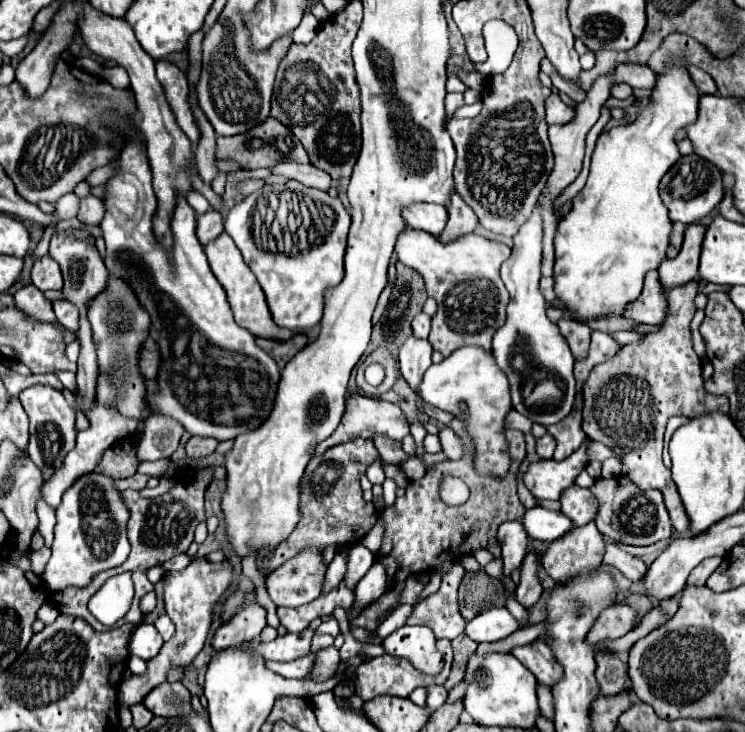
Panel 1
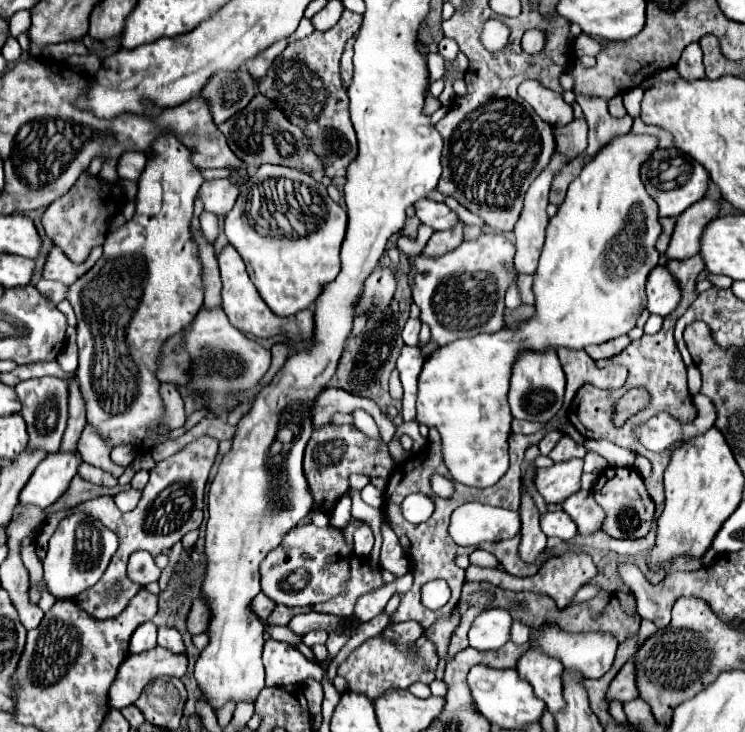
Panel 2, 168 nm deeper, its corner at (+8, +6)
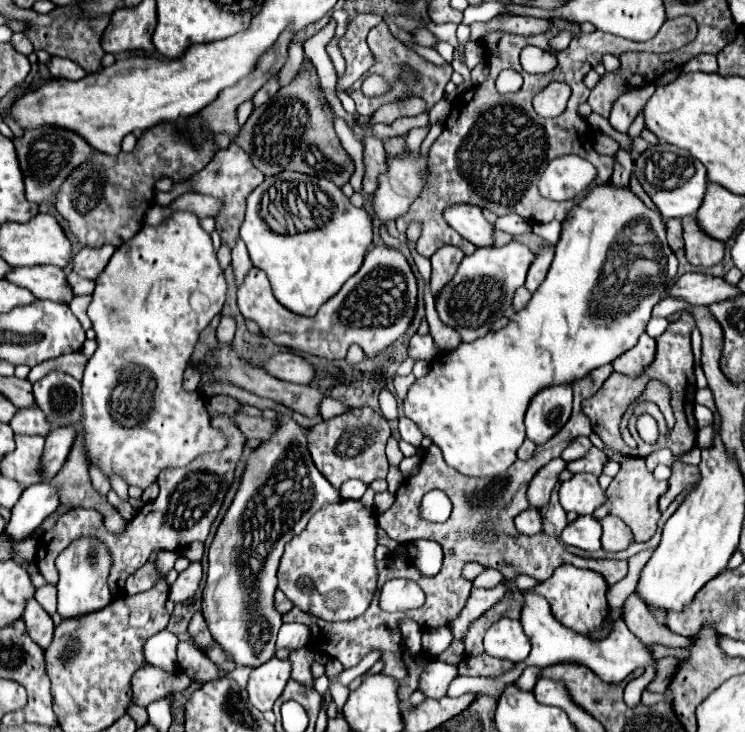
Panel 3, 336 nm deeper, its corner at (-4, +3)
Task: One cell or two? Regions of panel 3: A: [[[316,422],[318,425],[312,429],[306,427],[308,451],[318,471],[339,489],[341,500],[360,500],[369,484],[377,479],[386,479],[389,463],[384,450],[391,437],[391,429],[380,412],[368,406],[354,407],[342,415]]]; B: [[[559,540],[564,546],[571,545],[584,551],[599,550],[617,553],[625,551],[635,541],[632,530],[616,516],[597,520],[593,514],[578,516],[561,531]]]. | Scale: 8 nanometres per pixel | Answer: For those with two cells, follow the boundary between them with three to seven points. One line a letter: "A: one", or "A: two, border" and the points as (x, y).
A: two, border (368, 484), (353, 478), (346, 480), (339, 488)
B: two, border (599, 520), (598, 522), (602, 529), (600, 542), (603, 549)

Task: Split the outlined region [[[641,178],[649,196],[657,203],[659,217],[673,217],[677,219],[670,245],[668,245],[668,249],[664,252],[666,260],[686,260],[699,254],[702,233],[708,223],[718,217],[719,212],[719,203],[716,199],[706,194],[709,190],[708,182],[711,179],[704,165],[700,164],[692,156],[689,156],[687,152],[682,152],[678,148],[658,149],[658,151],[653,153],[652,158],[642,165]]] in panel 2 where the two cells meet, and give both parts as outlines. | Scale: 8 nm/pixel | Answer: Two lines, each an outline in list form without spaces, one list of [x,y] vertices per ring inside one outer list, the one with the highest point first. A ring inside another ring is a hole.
[[[675,147],[655,151],[652,158],[642,165],[641,178],[649,196],[657,203],[659,217],[676,219],[692,204],[699,203],[699,200],[708,196],[706,192],[709,190],[708,182],[711,180],[704,165],[689,156],[687,152]]]
[[[707,196],[678,216],[670,245],[664,252],[666,260],[686,260],[700,253],[702,233],[718,217],[718,206],[716,199]]]

